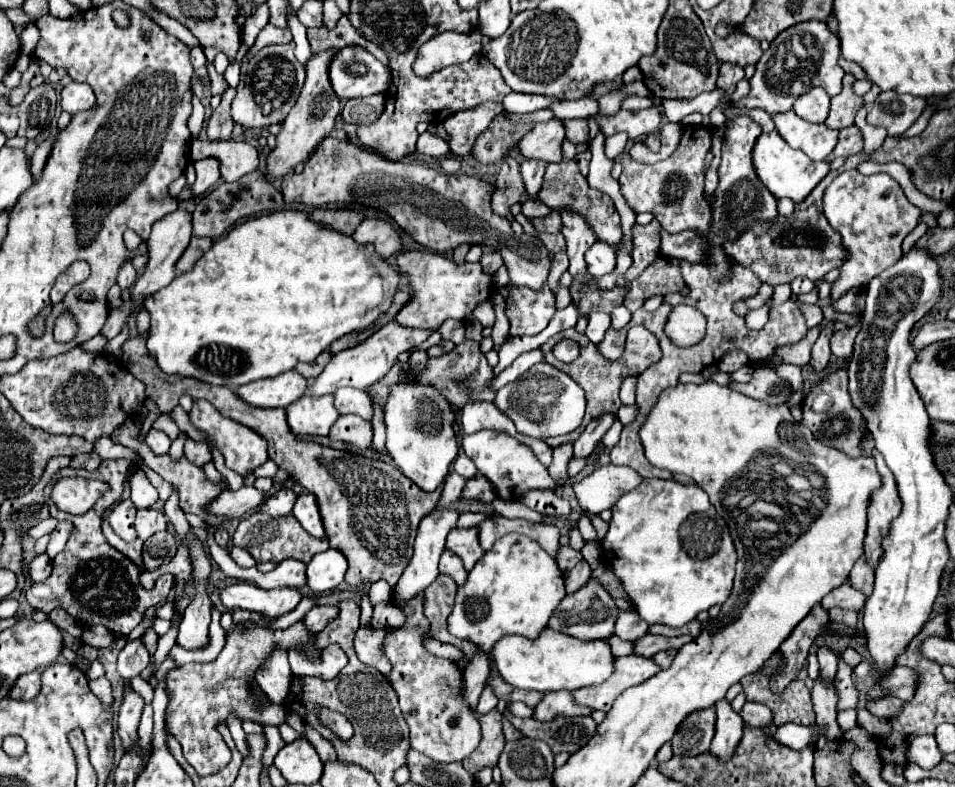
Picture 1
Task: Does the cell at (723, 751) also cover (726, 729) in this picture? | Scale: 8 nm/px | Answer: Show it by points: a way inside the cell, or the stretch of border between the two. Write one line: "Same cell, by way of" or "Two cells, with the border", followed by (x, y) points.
Same cell, by way of (722, 743)

